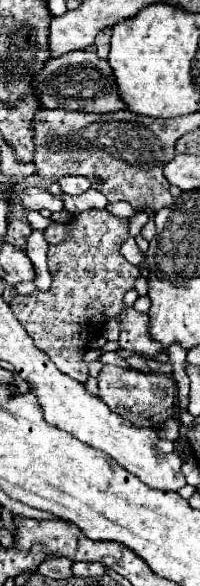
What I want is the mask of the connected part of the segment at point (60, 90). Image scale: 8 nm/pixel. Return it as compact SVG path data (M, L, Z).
M70 51L62 57L48 59L42 71L32 77L32 89L36 89L42 109L62 107L70 111L98 113L98 115L126 109L124 101L120 101L112 67L108 65L106 59L100 59L96 57L96 53L90 51Z

